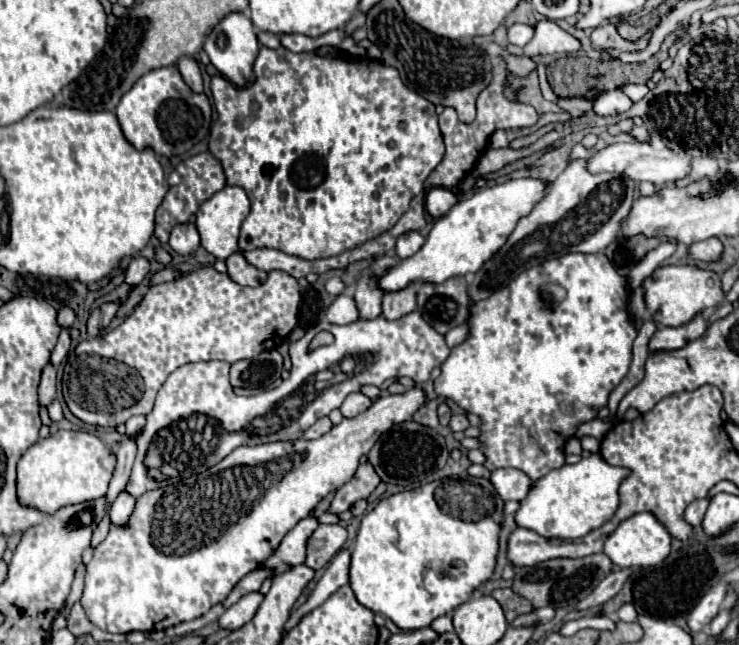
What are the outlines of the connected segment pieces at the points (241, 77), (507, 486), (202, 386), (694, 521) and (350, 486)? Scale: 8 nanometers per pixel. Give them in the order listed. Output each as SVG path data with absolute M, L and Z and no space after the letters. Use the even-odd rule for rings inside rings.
M232 12L232 14L228 14L222 22L218 22L218 24L214 26L214 30L210 32L210 36L206 38L204 50L206 50L206 54L210 56L210 62L212 62L228 80L232 80L232 82L238 84L238 86L244 86L244 84L250 80L250 76L252 76L252 66L254 66L254 60L256 60L258 50L260 50L252 20L250 20L246 14L242 14L242 12Z
M498 468L490 476L496 492L504 500L524 500L530 494L530 488L534 486L534 480L526 476L524 472L518 472L518 468Z
M414 310L398 320L378 316L342 328L328 324L326 320L318 322L298 342L290 344L290 378L278 388L256 396L234 394L228 380L228 362L210 360L184 364L168 376L156 396L154 410L146 416L148 422L144 430L136 436L138 454L126 492L138 498L148 490L186 480L192 474L212 468L238 446L296 440L318 420L318 416L328 416L334 408L340 408L342 400L350 392L358 392L362 384L380 386L388 378L408 376L420 386L448 356L450 348L446 346L444 336ZM320 330L328 330L334 336L334 342L308 352L310 340ZM346 358L352 358L354 368L348 368L342 374L340 366Z
M700 498L700 500L694 500L694 502L686 508L686 512L684 512L685 520L692 526L701 524L708 504L710 504L710 498Z
M368 462L360 464L354 478L350 482L346 482L340 490L336 490L336 496L334 496L328 512L330 514L340 514L340 512L350 510L356 500L366 500L378 484L380 484L380 478L374 472L372 464L368 464Z

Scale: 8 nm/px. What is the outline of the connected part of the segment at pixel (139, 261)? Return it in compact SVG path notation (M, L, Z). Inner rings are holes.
M134 256L126 270L126 282L132 286L138 286L148 272L150 272L150 262L144 256Z

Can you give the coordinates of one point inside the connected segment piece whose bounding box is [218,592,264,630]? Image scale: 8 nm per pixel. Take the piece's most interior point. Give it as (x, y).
(245, 609)

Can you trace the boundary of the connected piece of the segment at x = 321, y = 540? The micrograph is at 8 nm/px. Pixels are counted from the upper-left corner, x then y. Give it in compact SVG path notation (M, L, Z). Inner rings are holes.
M320 524L308 540L306 566L312 570L324 568L334 558L334 554L344 546L344 542L346 542L346 530L340 524L332 526Z

